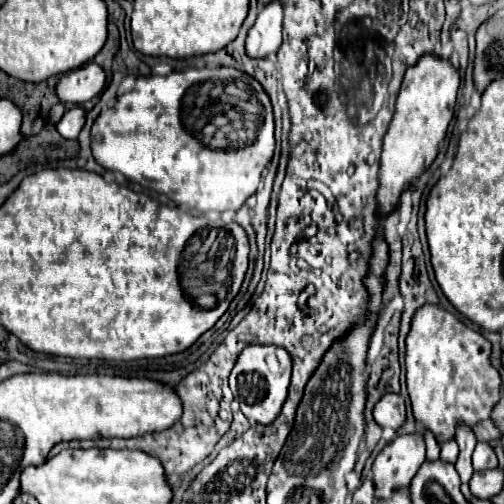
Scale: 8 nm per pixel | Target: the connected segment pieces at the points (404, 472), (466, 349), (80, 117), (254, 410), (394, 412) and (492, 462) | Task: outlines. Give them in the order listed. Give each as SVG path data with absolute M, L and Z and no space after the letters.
M420 433L396 437L388 443L372 465L376 497L380 497L380 493L388 493L388 489L402 489L404 485L410 485L416 469L420 469L426 459L424 453L426 449Z
M424 305L416 311L412 319L412 327L406 339L406 383L408 395L412 401L412 413L416 423L420 425L420 433L430 431L438 445L452 441L456 433L456 425L476 425L490 417L492 407L498 403L500 375L490 365L490 341L484 339L478 331L466 327L458 317L448 313L436 305Z
M72 107L70 111L64 113L64 117L60 119L60 123L56 125L58 133L66 139L76 139L80 129L84 127L84 121L86 121L86 115L84 115L84 109L82 107Z
M250 345L240 355L230 373L230 389L240 401L242 413L260 425L270 425L278 415L288 397L288 385L292 377L290 353L284 347L274 345Z
M386 393L374 407L374 421L380 427L392 427L394 431L398 431L406 421L404 399L396 393Z
M478 443L476 449L474 449L474 455L472 455L472 465L474 465L476 471L494 469L498 465L494 449L488 443Z

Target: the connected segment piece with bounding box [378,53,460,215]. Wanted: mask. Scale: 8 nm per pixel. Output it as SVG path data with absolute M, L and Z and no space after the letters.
M424 53L420 61L408 67L400 95L396 101L396 113L388 127L380 159L380 191L378 191L378 211L388 215L400 199L406 183L422 175L438 155L438 147L444 141L446 129L454 115L456 93L460 87L460 73L450 63L436 53Z

